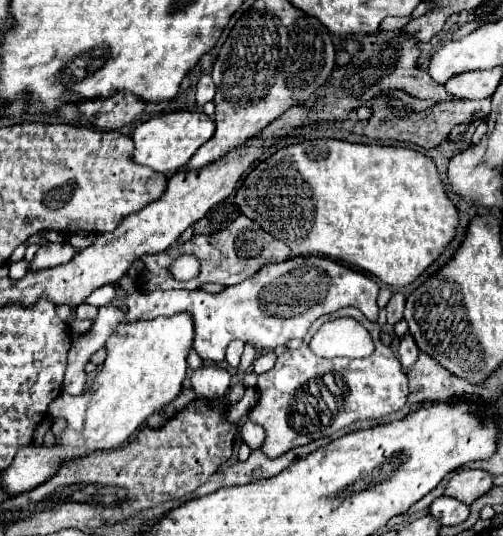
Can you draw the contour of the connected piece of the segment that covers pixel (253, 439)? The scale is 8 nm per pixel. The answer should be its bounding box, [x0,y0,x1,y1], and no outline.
[240,420,266,450]

